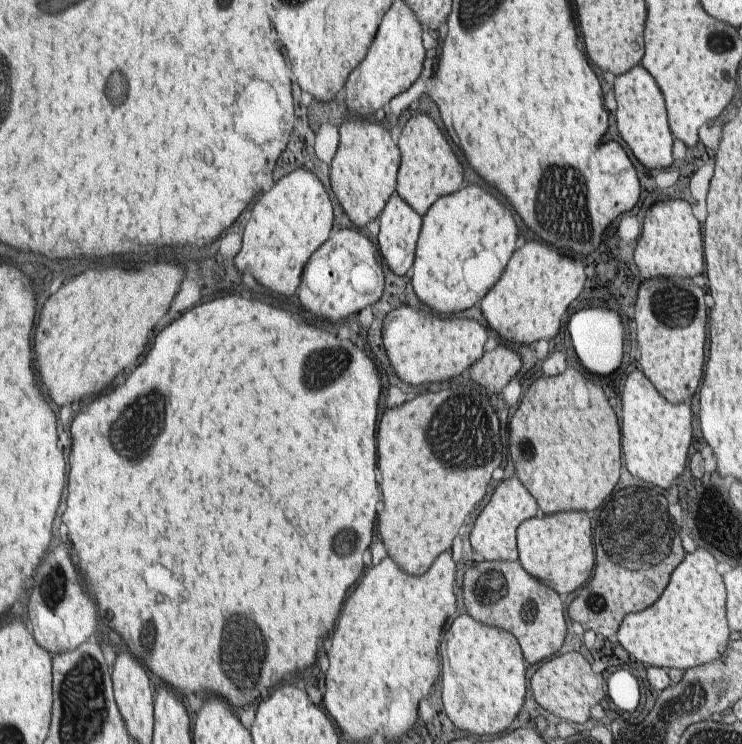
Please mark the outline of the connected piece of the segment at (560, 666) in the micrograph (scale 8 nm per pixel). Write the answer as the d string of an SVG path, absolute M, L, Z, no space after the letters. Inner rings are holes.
M578 652L560 654L552 660L544 662L531 679L531 689L534 698L544 710L564 718L568 722L583 724L590 716L590 708L604 698L606 682L604 674L590 668L588 660L584 664L584 656ZM586 666L586 668L584 668Z

